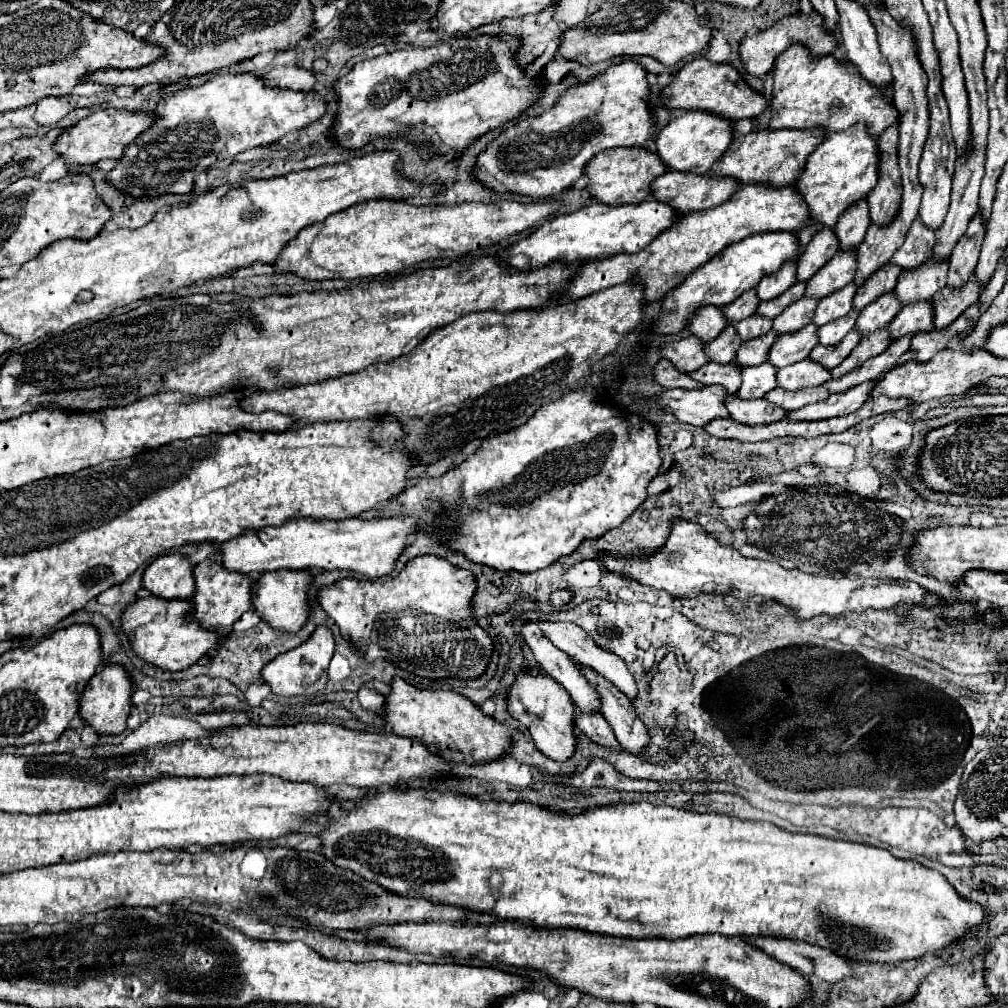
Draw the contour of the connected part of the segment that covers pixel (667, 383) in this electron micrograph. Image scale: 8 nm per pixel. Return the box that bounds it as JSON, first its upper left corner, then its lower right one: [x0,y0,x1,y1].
[655,360,703,390]

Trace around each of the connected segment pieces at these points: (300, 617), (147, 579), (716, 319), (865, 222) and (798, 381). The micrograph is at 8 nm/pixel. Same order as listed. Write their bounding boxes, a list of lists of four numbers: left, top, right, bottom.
[[253,570,313,632],[143,554,195,598],[687,306,729,344],[835,198,871,248],[777,358,831,390]]

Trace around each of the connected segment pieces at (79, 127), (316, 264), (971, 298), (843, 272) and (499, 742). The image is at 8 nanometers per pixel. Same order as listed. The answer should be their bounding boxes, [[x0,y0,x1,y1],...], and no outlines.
[[53,108,153,166],[273,200,561,280],[933,274,981,328],[805,250,857,298],[383,678,513,764]]

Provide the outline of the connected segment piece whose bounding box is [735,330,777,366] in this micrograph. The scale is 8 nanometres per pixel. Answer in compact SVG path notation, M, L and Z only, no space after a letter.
M771 330L765 336L743 342L739 352L737 352L735 362L741 364L741 366L757 366L757 364L767 362L769 360L769 350L771 350L775 338L777 338L777 332Z

